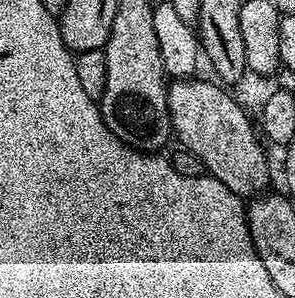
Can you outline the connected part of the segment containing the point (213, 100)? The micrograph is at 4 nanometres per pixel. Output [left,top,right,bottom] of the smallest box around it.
[167,78,270,198]

